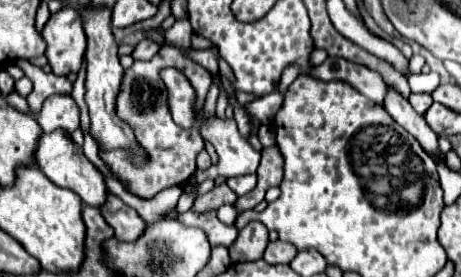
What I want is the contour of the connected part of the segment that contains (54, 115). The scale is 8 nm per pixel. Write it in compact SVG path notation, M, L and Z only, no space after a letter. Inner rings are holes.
M52 95L44 103L36 121L44 133L54 131L54 129L64 129L72 133L80 125L80 111L70 95Z

